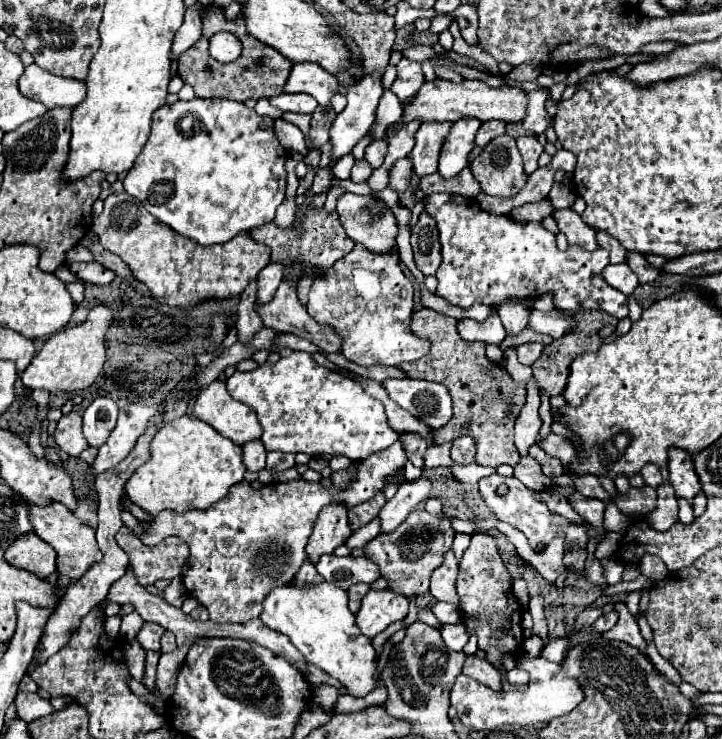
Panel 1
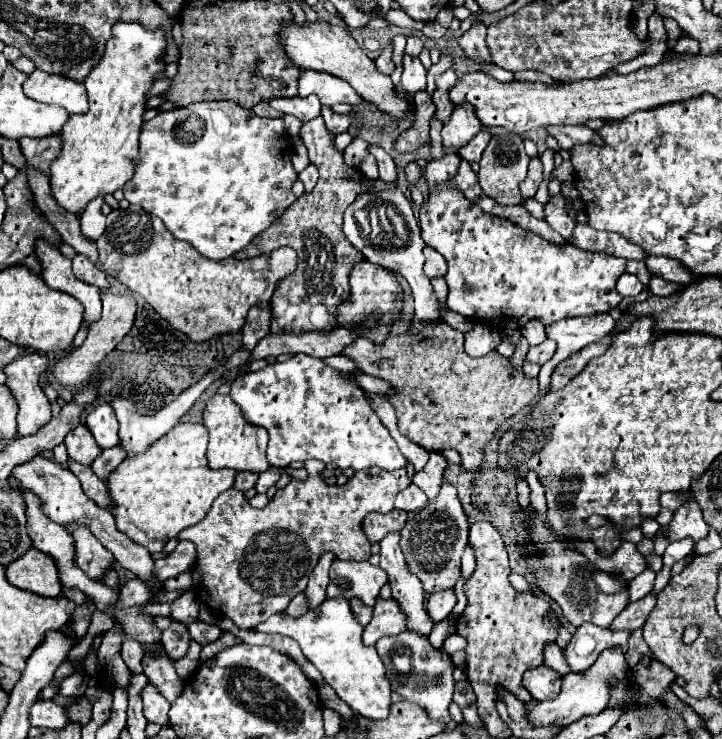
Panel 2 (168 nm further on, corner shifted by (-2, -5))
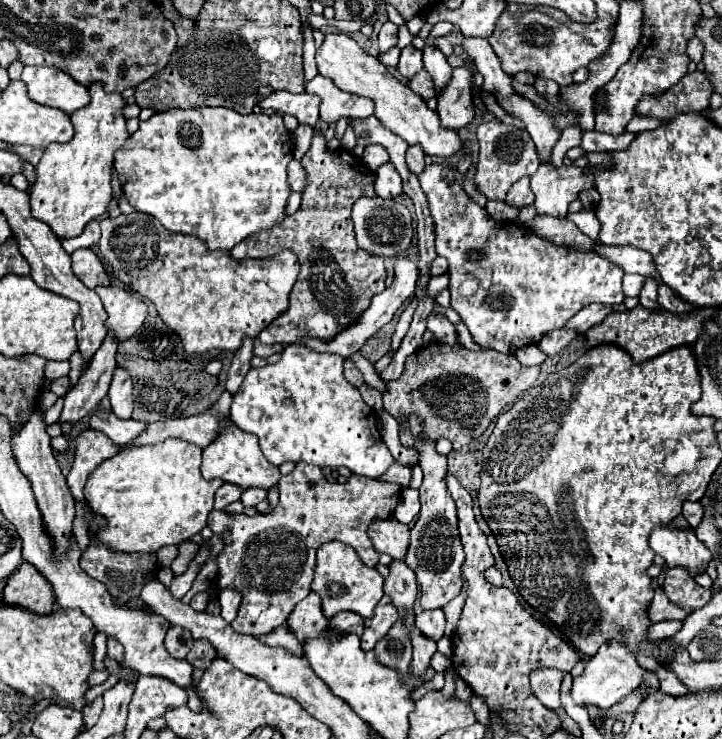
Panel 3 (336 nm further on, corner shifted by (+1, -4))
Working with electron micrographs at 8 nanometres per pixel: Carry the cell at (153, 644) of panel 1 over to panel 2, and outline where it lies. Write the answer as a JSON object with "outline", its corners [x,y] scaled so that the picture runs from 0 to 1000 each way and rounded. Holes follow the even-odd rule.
{"outline":[[[224,881],[222,889],[199,889],[197,894],[199,903],[199,913],[205,916],[205,922],[222,932],[222,940],[227,940],[233,946],[233,951],[241,951],[244,940],[249,940],[249,935],[255,932],[255,919],[249,919],[241,908],[241,897],[233,892],[233,886]]]}

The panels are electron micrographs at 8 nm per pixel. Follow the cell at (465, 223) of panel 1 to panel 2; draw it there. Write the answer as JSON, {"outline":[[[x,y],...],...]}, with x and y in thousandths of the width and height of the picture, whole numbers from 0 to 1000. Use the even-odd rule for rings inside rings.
{"outline":[[[620,207],[590,223],[587,242],[596,264],[582,280],[587,329],[620,353],[618,383],[623,399],[618,413],[626,421],[690,445],[709,442],[712,448],[723,448],[737,432],[748,432],[759,442],[784,429],[842,424],[856,415],[859,396],[853,394],[853,378],[867,367],[870,350],[814,342],[789,329],[767,332],[704,296],[670,288],[632,253],[604,256],[634,234],[634,223],[637,212],[632,207]]]}

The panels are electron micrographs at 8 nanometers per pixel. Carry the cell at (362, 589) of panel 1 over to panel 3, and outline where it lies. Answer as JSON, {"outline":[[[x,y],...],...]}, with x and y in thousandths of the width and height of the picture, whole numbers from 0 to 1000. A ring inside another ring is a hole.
{"outline":[[[475,825],[470,831],[464,831],[456,844],[461,844],[464,853],[470,855],[492,855],[492,858],[503,858],[503,836],[494,831],[494,828],[483,828],[483,825]]]}

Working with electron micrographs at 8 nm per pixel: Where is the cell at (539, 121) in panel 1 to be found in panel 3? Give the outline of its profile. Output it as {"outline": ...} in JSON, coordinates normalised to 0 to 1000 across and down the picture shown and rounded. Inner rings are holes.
{"outline":[[[805,176],[805,200],[810,206],[849,206],[849,203],[866,203],[871,192],[880,187],[880,181],[857,181],[857,184],[843,184],[827,176]]]}

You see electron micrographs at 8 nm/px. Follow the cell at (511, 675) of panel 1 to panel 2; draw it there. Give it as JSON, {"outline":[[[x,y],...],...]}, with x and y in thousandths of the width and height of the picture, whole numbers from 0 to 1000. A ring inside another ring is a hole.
{"outline":[[[748,900],[726,911],[726,930],[742,949],[759,949],[776,938],[776,919],[778,919],[776,911],[756,900]]]}

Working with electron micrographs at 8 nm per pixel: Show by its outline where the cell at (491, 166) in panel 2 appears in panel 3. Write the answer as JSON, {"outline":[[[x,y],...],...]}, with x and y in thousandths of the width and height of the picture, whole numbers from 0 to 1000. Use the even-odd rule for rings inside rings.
{"outline":[[[669,165],[661,173],[661,189],[666,195],[663,217],[658,225],[658,252],[675,271],[699,271],[705,254],[722,241],[735,238],[747,227],[747,211],[741,195],[730,179],[697,165]]]}

